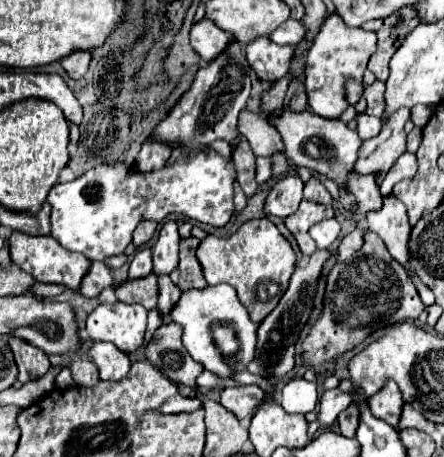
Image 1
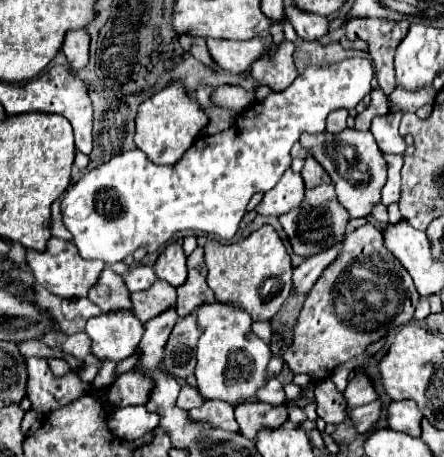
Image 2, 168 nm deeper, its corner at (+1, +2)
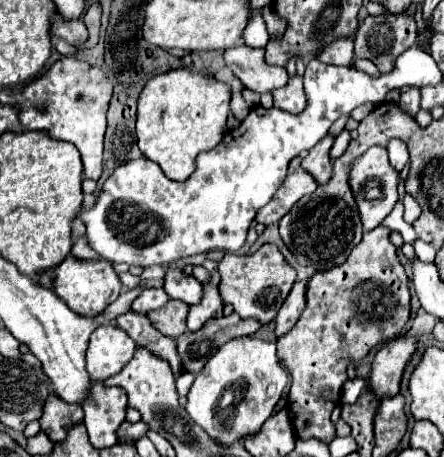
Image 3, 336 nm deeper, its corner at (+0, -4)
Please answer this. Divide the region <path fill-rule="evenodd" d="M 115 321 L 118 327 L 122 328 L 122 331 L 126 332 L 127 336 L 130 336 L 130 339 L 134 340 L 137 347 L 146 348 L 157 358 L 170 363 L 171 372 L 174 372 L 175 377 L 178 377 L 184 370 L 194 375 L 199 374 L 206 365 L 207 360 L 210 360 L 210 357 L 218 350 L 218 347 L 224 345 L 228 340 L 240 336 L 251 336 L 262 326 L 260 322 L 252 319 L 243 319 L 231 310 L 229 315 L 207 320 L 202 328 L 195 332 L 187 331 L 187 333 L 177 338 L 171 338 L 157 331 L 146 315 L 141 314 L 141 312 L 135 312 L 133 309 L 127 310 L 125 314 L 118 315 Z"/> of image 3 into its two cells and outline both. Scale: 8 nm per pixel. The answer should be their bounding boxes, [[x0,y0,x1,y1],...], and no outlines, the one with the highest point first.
[[115,309,184,377],[175,310,261,375]]

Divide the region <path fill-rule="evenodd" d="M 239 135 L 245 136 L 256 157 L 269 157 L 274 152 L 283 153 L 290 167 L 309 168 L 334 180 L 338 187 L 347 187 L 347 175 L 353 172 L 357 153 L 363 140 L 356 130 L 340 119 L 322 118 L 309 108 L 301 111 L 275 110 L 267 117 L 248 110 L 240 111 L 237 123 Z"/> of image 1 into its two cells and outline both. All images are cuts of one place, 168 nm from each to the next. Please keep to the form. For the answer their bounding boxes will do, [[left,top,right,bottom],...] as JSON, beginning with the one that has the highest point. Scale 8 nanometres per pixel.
[[268,108,363,187],[237,111,283,157]]

